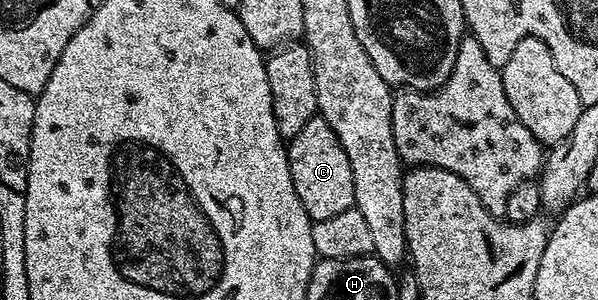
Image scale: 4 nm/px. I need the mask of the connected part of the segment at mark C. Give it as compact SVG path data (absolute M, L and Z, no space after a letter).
M319 116L310 119L310 123L287 142L286 148L294 191L298 191L298 199L312 222L334 219L334 215L342 215L342 211L355 206L354 171L350 171L350 159L346 159L346 151L342 143L338 143L338 135L330 131L326 119Z

